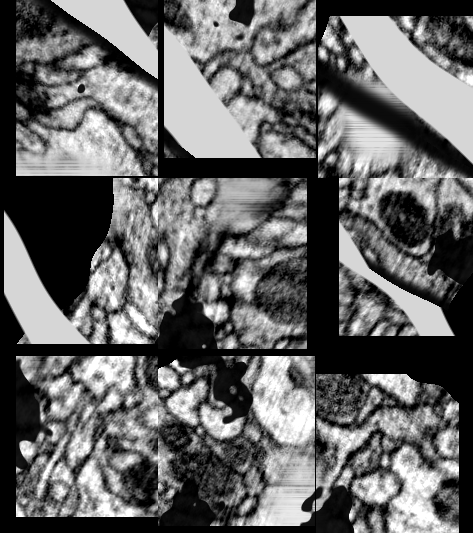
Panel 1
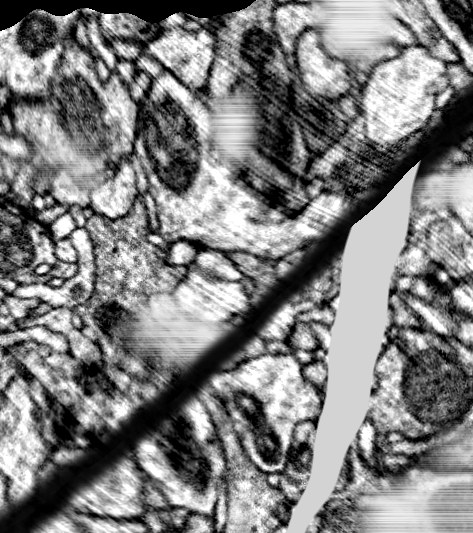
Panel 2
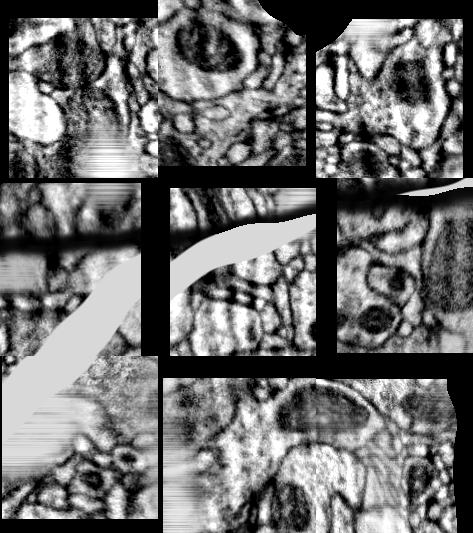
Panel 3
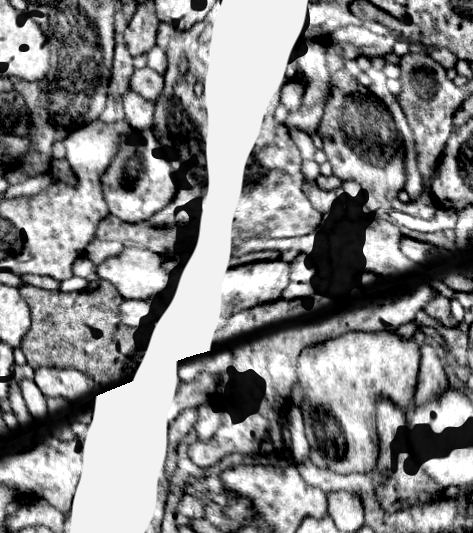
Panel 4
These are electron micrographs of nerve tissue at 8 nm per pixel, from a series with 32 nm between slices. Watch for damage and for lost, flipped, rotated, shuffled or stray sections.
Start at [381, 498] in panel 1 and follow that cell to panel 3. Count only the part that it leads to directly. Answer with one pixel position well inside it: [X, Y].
[155, 117]

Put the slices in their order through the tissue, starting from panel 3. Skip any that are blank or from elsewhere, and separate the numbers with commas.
3, 4, 2, 1

